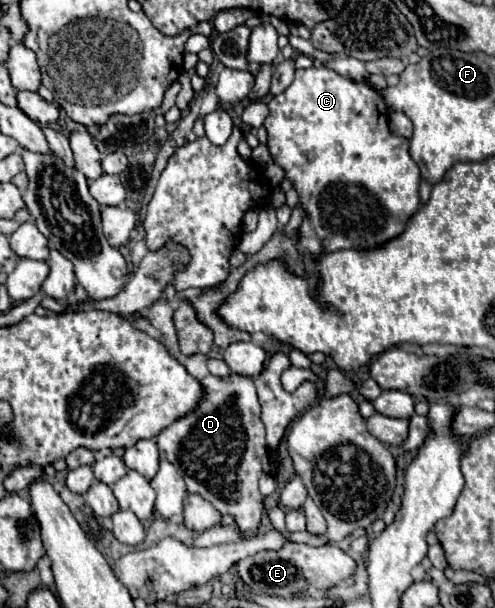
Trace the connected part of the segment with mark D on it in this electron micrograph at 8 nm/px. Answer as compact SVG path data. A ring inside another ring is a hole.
M208 374L200 384L204 396L198 406L164 428L156 436L156 444L162 458L182 474L188 492L202 494L222 514L234 516L242 532L256 532L262 520L258 478L262 476L260 458L266 452L266 442L254 382L238 374L228 378ZM212 454L216 462L212 462Z

